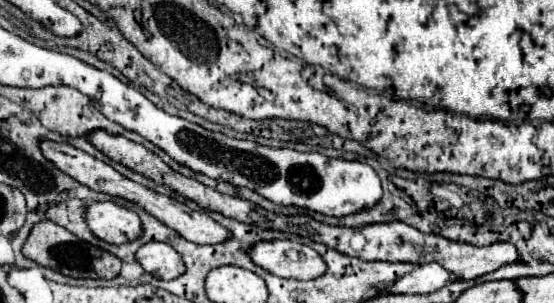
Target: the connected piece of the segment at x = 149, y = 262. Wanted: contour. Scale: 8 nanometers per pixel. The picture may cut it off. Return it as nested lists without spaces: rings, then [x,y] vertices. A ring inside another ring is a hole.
[[[148,242],[136,250],[136,262],[144,268],[144,272],[152,274],[160,280],[172,280],[184,274],[184,262],[180,262],[180,254],[172,250],[166,242]]]

